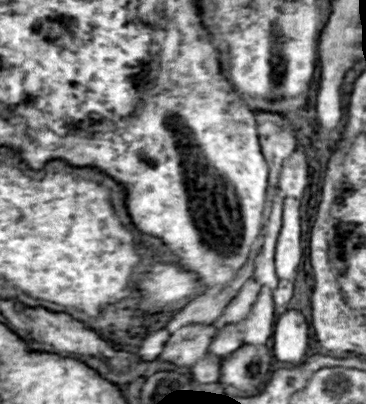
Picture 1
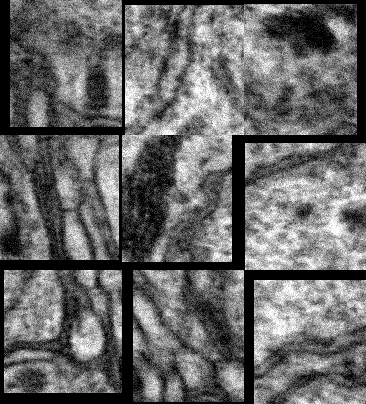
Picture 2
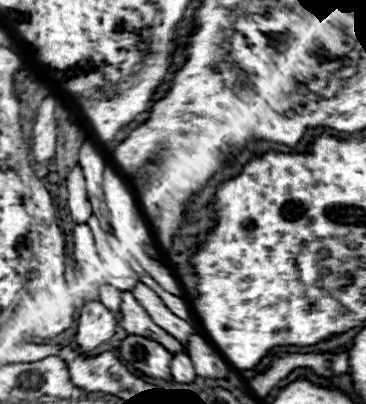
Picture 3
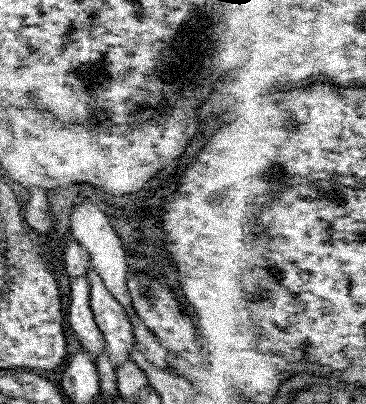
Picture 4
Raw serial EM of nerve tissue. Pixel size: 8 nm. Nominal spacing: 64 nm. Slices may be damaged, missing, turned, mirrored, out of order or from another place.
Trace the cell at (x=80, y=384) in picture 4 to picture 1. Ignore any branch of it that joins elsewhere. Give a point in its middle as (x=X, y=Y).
(x=291, y=332)

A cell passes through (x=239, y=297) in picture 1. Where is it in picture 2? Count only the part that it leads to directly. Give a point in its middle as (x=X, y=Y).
(x=145, y=311)

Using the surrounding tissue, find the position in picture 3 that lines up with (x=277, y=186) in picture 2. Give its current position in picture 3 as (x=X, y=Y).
(x=267, y=181)

